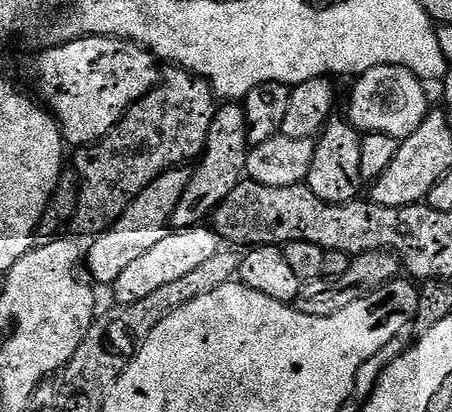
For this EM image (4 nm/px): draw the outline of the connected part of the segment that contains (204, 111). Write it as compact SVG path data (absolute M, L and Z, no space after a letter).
M169 67L164 70L157 86L143 99L139 99L123 115L123 119L102 141L94 145L78 148L72 154L71 165L81 180L79 207L71 222L71 229L78 238L92 239L107 231L127 211L130 203L159 175L168 169L188 166L188 161L196 162L205 151L205 144L211 131L211 123L219 108L218 98L204 77L197 77L185 69Z

